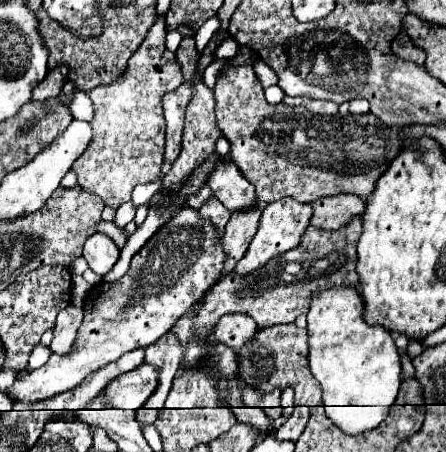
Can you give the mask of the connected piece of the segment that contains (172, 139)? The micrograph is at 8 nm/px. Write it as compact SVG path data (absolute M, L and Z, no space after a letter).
M183 82L177 90L167 92L161 98L163 114L167 122L167 146L165 146L165 164L173 164L173 160L181 152L181 132L183 132L183 118L185 106L189 104L193 94L193 84Z

